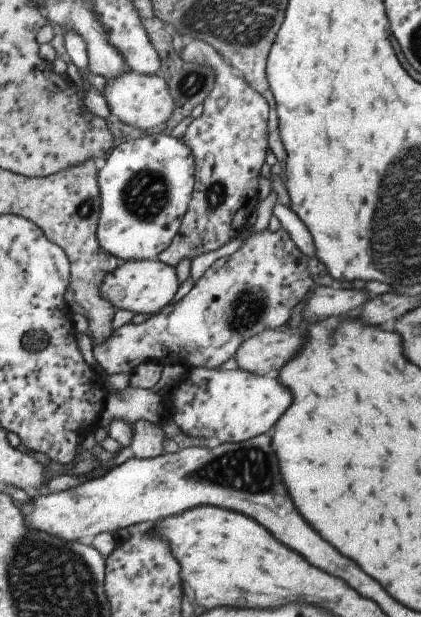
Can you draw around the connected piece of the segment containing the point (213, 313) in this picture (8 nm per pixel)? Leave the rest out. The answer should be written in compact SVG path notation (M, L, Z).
M267 227L260 232L250 233L251 231L247 231L247 239L235 252L215 259L177 303L172 306L165 305L140 324L125 323L111 336L92 345L95 362L108 374L131 375L137 364L147 361L162 366L182 363L186 368L216 369L235 354L236 348L246 338L285 324L291 308L297 304L297 298L303 300L307 290L313 286L307 270L307 258L295 247L283 227L275 231Z

